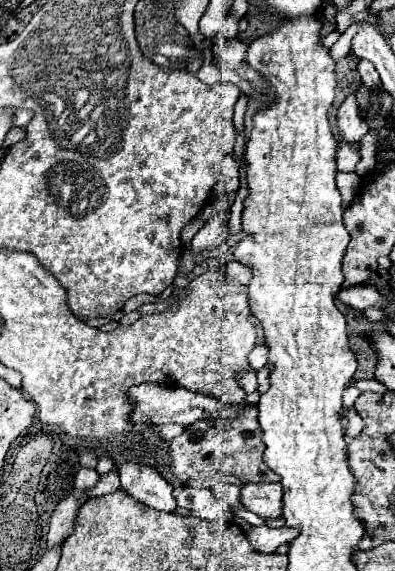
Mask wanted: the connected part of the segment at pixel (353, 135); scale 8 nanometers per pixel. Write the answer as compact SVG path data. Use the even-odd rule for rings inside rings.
M351 94L343 100L343 104L337 110L337 126L339 126L339 132L341 132L341 142L353 144L369 132L369 124L367 124L367 120L361 112L363 110L357 104L355 94Z

